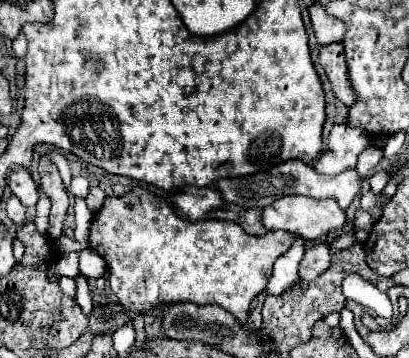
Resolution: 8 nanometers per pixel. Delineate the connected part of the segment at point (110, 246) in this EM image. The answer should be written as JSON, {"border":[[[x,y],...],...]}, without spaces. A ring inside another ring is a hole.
{"border":[[[136,186],[124,196],[112,196],[104,200],[104,206],[94,214],[88,246],[106,260],[110,288],[126,310],[146,314],[148,308],[158,310],[178,302],[194,302],[198,306],[216,304],[228,310],[236,322],[244,324],[248,320],[252,298],[266,288],[266,282],[272,276],[274,260],[282,256],[296,238],[296,234],[284,230],[276,230],[266,236],[248,236],[236,222],[224,220],[192,222],[178,216],[176,208],[156,192]]]}

